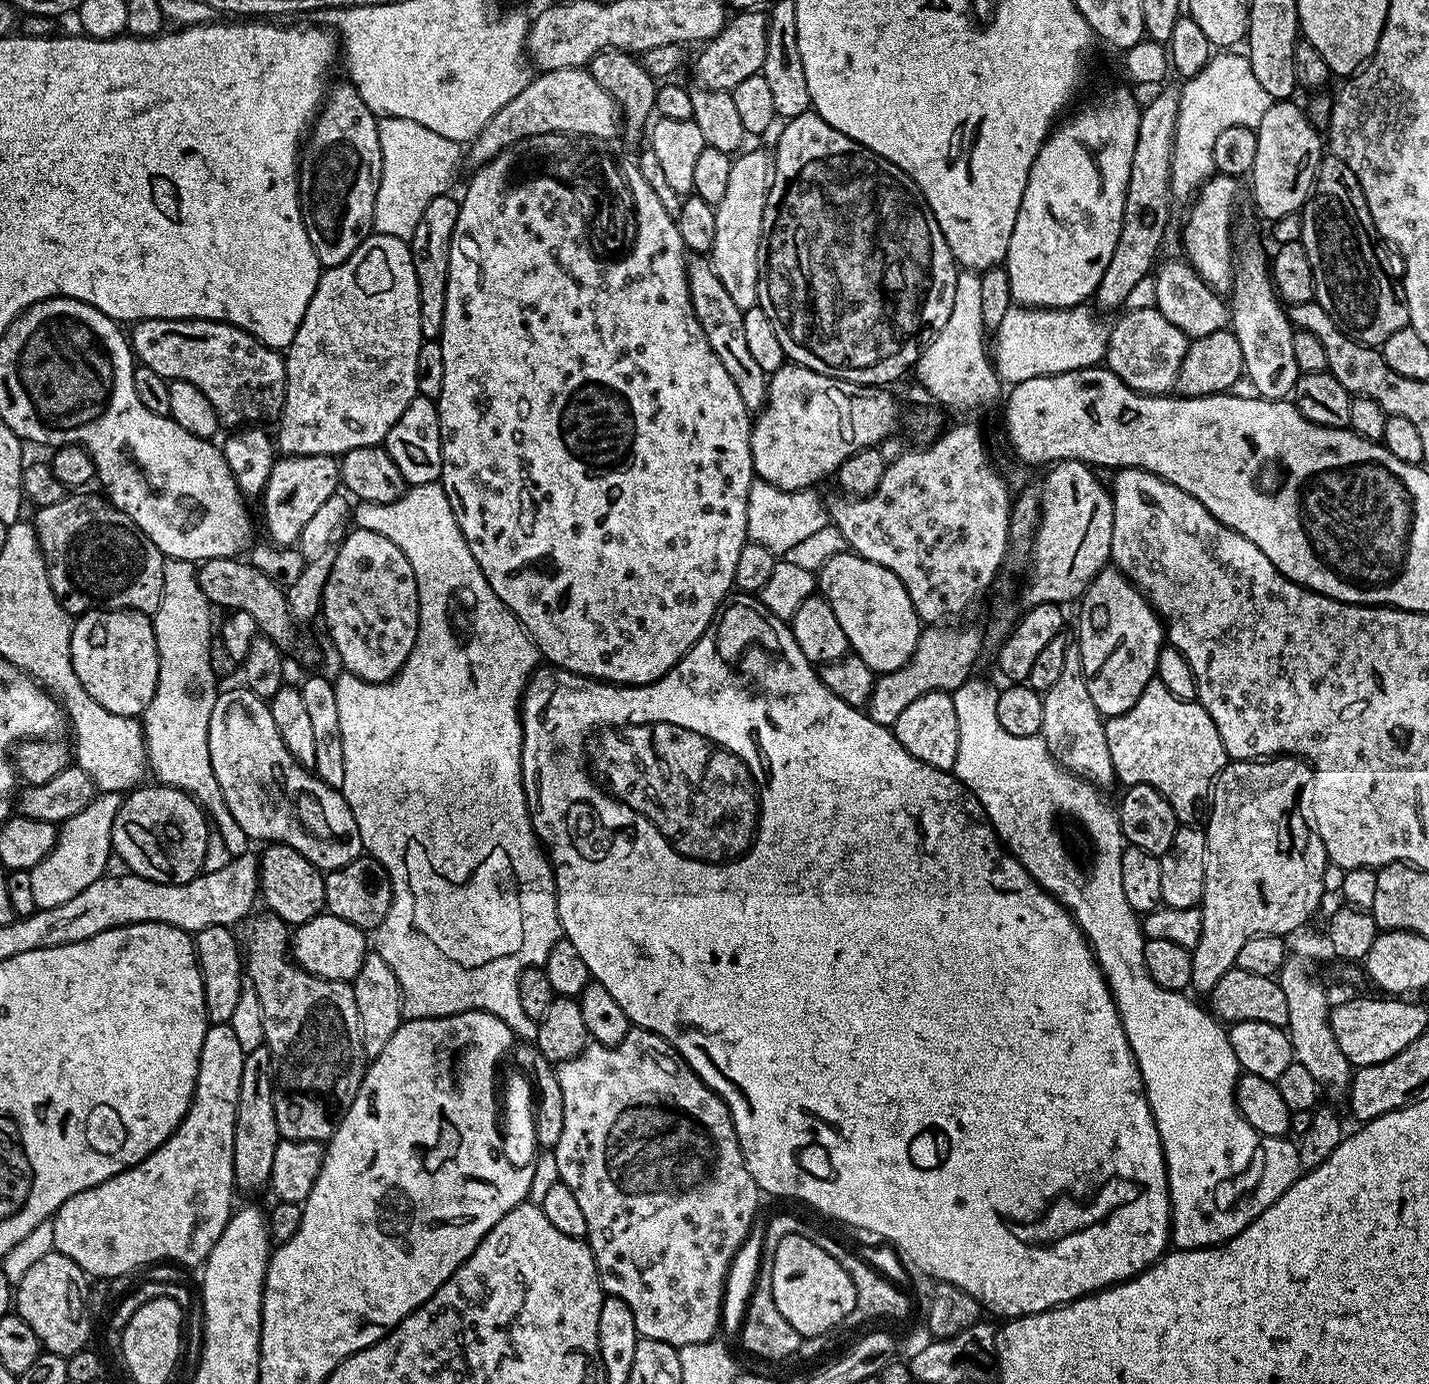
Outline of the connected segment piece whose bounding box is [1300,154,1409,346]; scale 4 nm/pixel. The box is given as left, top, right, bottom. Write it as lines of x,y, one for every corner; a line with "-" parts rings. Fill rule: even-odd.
1331,154
1325,155
1320,162
1320,169
1316,172
1316,181
1312,187
1312,193
1308,195
1307,202
1300,212
1300,221
1302,222
1302,234
1300,235
1300,244
1306,250
1306,258
1310,258
1310,270
1314,270
1314,290
1316,291
1315,303
1322,306
1322,310
1326,310
1326,314
1330,314
1330,318
1334,318
1334,322
1348,335
1351,340
1357,340
1360,344
1369,346
1383,346
1386,338
1390,338
1390,334
1398,334
1398,330
1409,327
1408,323
1408,307
1404,305
1403,299
1392,289
1392,284
1388,281
1388,276
1384,273
1384,268
1380,265
1380,260
1376,257
1376,248
1372,245
1374,241
1372,227
1372,219
1370,218
1370,210
1366,206
1366,198
1362,194
1362,186
1358,182
1358,178
1354,178
1354,170
1350,170
1350,166
1346,166
1346,162
1342,162
1342,158

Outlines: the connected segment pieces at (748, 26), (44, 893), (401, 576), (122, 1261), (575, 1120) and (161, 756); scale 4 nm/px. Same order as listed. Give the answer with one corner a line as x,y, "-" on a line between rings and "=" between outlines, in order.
740,10
712,40
703,45
696,60
696,84
715,92
731,92
745,78
761,75
766,62
768,17
760,10
=
100,792
82,810
82,814
74,814
74,818
59,825
56,845
31,870
30,882
34,885
34,902
37,908
62,906
74,898
74,894
82,894
90,882
109,871
108,856
112,851
112,819
118,814
122,796
118,792
=
357,527
341,541
337,558
325,584
322,602
329,604
412,604
419,605
417,580
409,559
400,547
382,534
=
229,1023
214,1024
206,1030
202,1054
198,1062
196,1095
184,1115
184,1121
145,1160
138,1162
114,1178
74,1194
51,1217
52,1246
89,1277
113,1278
132,1272
136,1264
151,1260
177,1260
180,1264
203,1265
214,1242
222,1238
234,1211
234,1126
238,1110
238,1089
242,1087
244,1050
=
635,1026
629,1027
626,1038
622,1038
618,1046
589,1043
588,1047
582,1050
582,1054
555,1065
555,1071
563,1099
562,1134
554,1147
558,1174
560,1183
570,1186
574,1199
586,1218
586,1241
594,1254
601,1288
607,1295
622,1298
622,1302
630,1306
634,1314
634,1326
638,1326
643,1338
654,1338
678,1349
713,1339
721,1327
721,1308
724,1305
728,1272
753,1222
758,1218
756,1207
762,1199
762,1193
754,1178
750,1178
750,1170
746,1170
732,1115
724,1105
724,1099
714,1090
710,1090
702,1082
702,1078
698,1078
698,1074
672,1049
671,1044
666,1043
658,1034
=
165,559
162,570
162,602
152,616
152,629
158,646
158,682
150,706
142,713
144,745
148,751
148,768
157,776
161,785
178,788
188,793
204,809
211,827
222,838
226,850
233,856
249,851
250,839
242,830
233,805
228,802
225,791
214,776
210,762
210,747
207,734
210,730
210,714
217,696
218,676
212,673
212,640
214,644
214,624
212,628
213,605
209,604
202,586
198,586
197,565
190,560

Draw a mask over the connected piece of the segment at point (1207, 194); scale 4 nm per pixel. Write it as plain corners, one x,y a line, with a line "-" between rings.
1212,175
1191,197
1192,209
1184,220
1183,255
1202,278
1202,282
1206,282
1215,292
1221,294
1231,293
1232,290
1232,219
1236,216
1236,203
1240,200
1240,184
1241,181
1235,176

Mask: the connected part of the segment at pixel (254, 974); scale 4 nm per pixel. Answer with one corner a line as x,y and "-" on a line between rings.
265,911
252,924
248,932
248,944
246,940
246,980
254,988
261,1007
262,1026
265,1028
264,1044
270,1050
272,1059
272,1078
274,1081
274,1118
278,1122
278,1130
285,1140
319,1140
327,1142
336,1132
340,1120
346,1114
346,1110
354,1102
358,1094
358,1086
364,1077
366,1057
364,1044
360,1040
360,1019
358,1018
358,1006
354,1002
354,990
351,983
346,980
327,980
311,976
306,969
301,968
290,955
290,928
282,918
278,918
273,912

